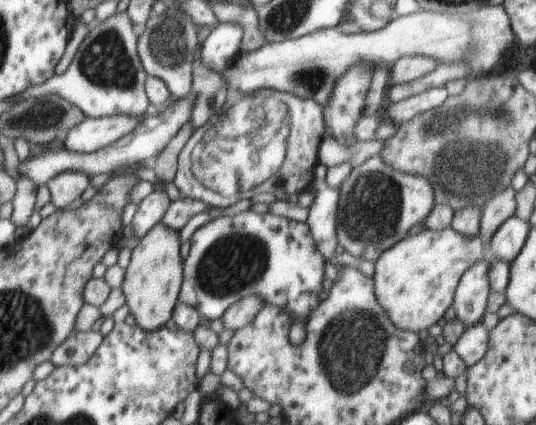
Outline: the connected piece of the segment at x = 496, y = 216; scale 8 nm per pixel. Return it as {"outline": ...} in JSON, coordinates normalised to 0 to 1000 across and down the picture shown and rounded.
{"outline":[[[946,438],[937,452],[920,456],[897,489],[892,525],[892,565],[896,574],[910,579],[927,536],[942,518],[959,508],[961,494],[959,449],[953,438]]]}

